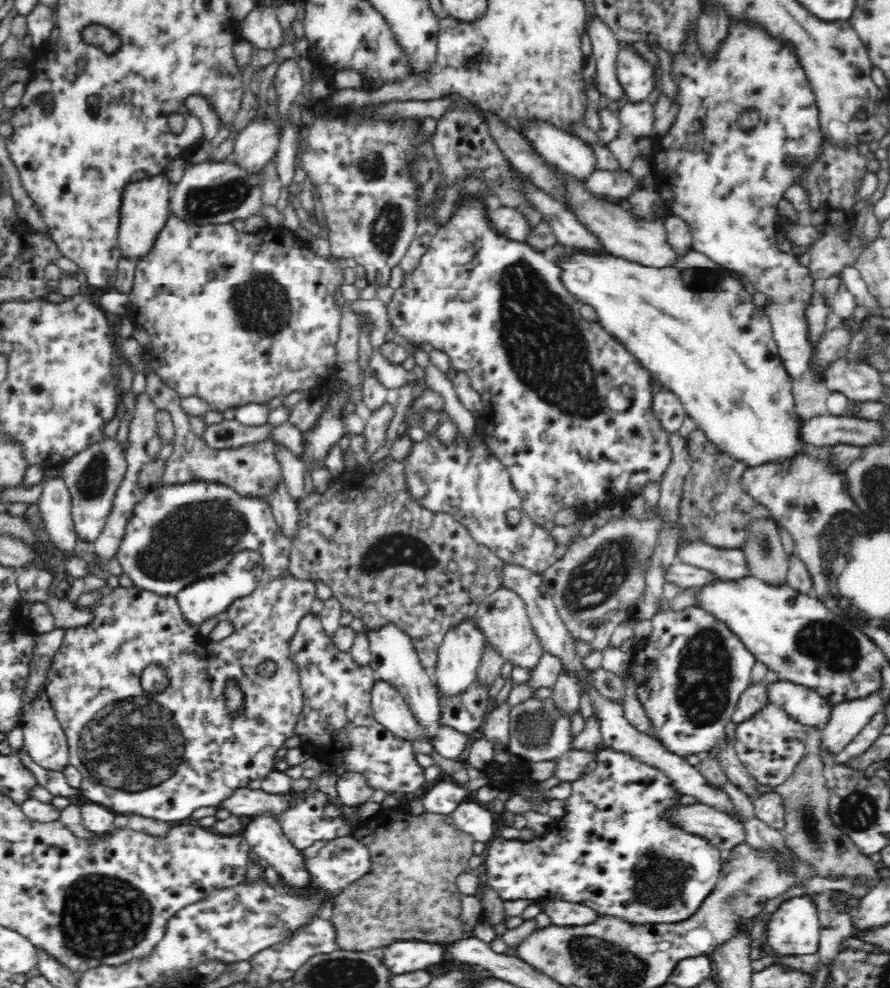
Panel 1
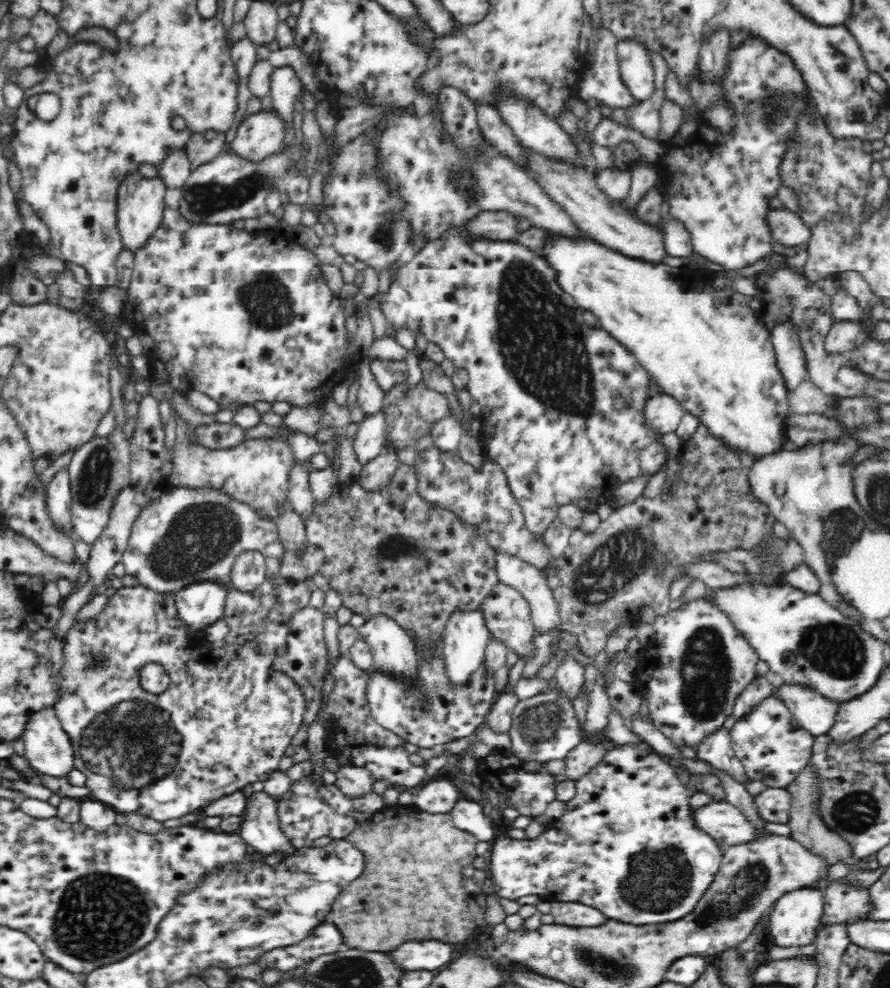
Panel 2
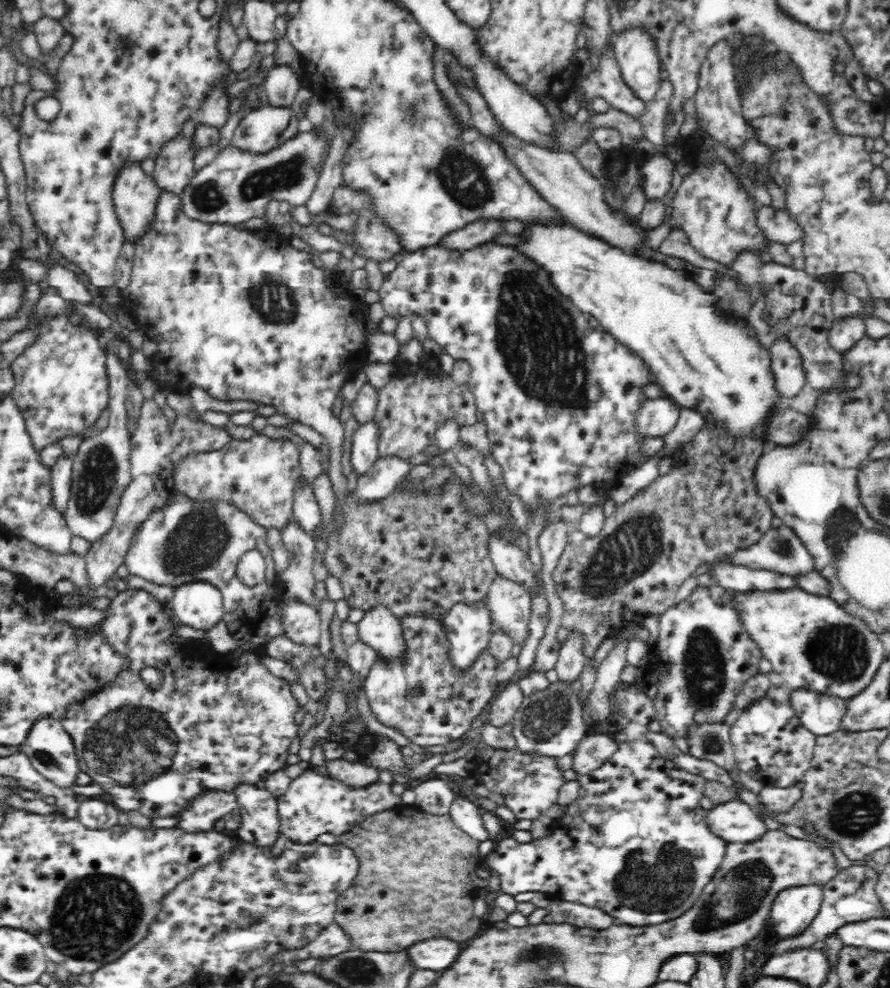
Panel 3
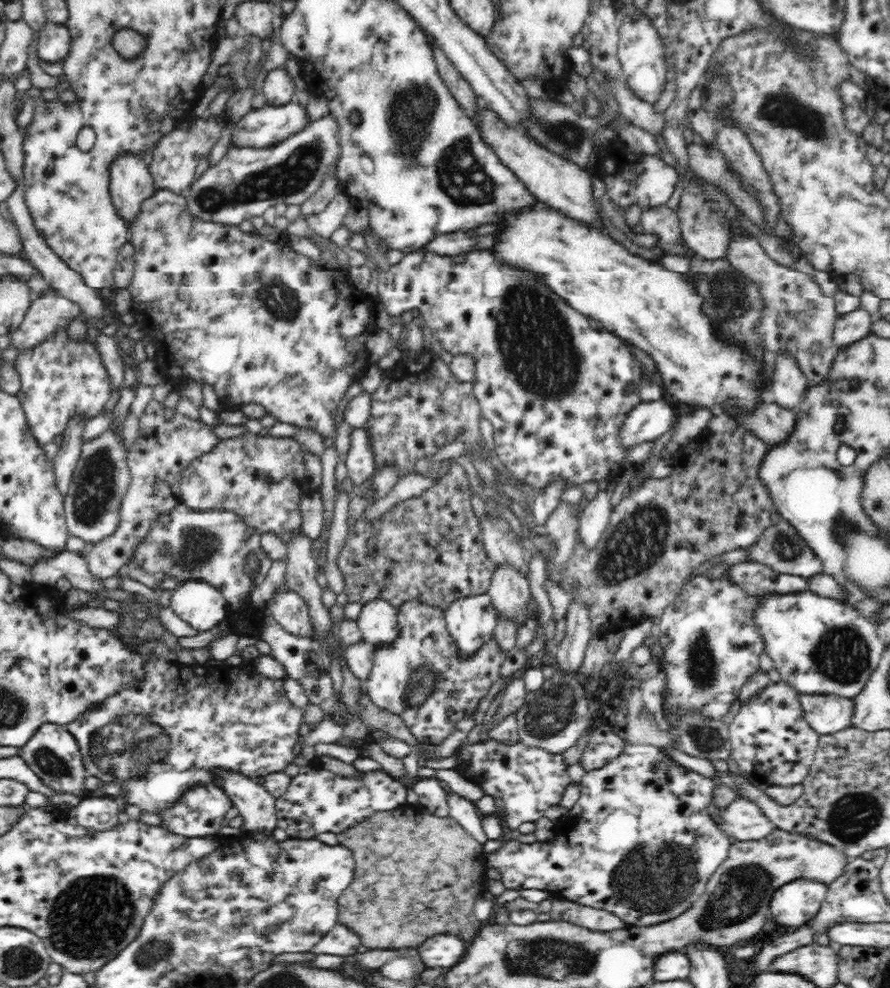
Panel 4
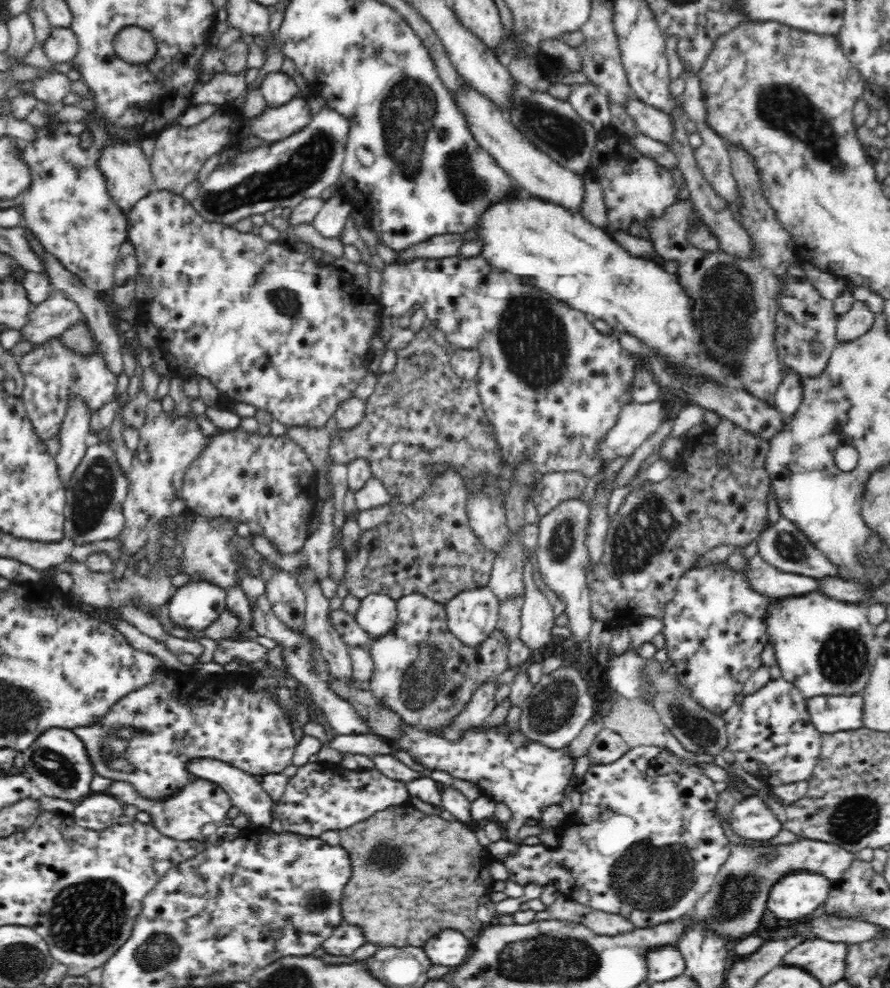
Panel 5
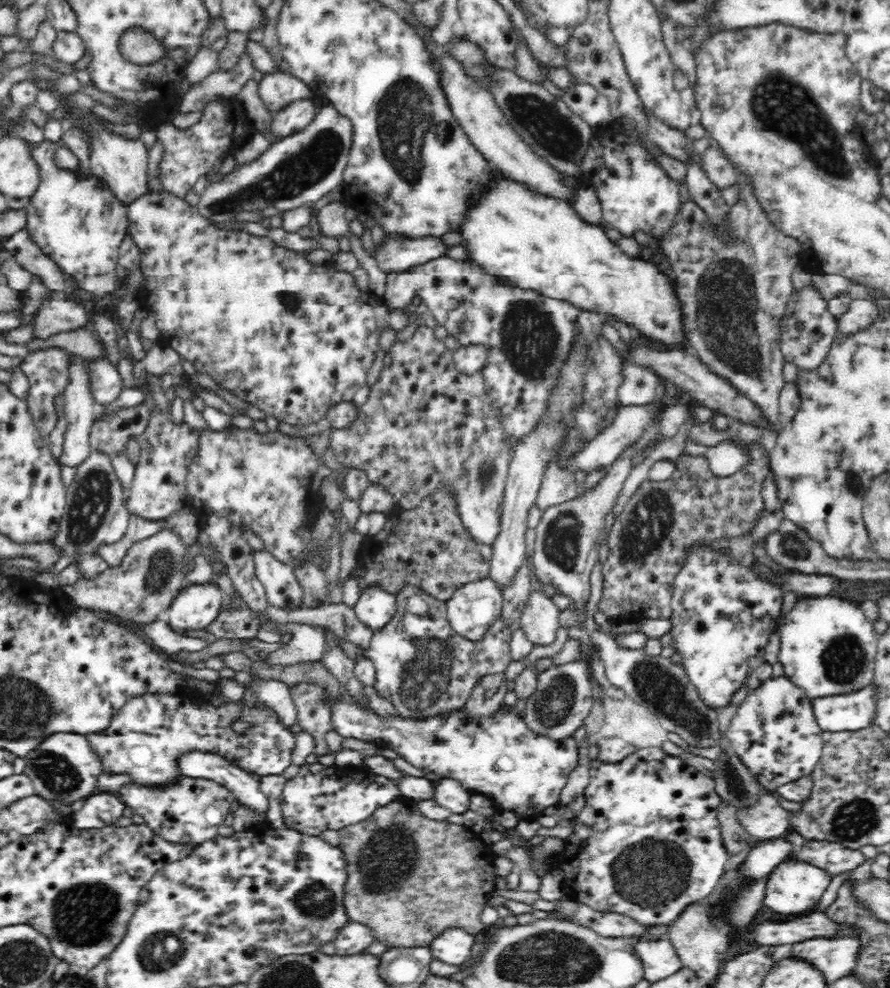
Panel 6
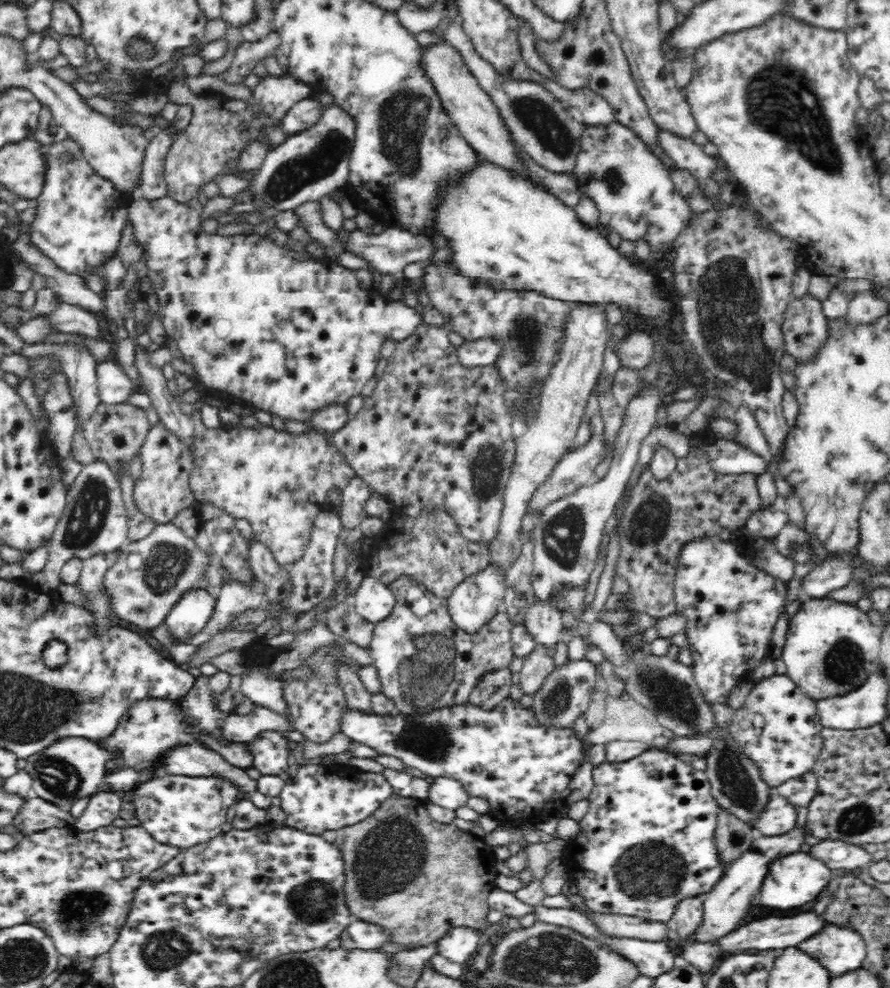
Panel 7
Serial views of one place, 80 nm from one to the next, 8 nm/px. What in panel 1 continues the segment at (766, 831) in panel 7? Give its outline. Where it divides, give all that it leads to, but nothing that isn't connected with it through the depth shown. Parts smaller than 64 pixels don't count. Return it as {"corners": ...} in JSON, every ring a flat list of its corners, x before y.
{"corners":[[697,802,676,806,668,812,668,817,672,817,684,829,707,838,723,853,746,843,746,827,742,819,726,809]]}

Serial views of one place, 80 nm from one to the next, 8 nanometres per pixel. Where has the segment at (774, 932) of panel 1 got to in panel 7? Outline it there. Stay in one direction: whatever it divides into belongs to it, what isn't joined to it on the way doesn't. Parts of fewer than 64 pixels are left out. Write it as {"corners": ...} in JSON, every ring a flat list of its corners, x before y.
{"corners":[[792,851,790,854,782,855,772,859,768,866,764,880,761,882,759,892,759,904,772,906,772,908,798,908,800,910,812,904,825,890,828,882,835,877,832,870,820,857,812,853]]}

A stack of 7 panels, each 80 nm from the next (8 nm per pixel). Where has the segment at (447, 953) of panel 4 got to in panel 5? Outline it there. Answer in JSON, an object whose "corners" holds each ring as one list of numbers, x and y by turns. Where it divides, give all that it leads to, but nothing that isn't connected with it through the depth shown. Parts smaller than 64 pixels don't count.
{"corners":[[447,929,428,940,424,946,424,951,433,964,458,968,467,962,472,952,473,944,474,939,469,939,464,933,458,930]]}

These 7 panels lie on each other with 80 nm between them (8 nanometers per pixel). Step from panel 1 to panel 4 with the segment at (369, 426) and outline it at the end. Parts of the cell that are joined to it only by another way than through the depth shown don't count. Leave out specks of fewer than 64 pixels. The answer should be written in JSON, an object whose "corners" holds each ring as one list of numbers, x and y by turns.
{"corners":[[364,428,354,429,351,435,350,452,346,458,347,474,353,485,363,488,375,474,373,459,366,431]]}

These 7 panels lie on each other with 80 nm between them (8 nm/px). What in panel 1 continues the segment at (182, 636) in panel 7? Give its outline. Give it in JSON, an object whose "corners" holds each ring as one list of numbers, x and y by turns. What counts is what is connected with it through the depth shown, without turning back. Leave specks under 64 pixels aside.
{"corners":[[241,551,236,554,236,557,232,560,232,563,228,564,228,568,224,572,185,586,180,592,175,594,184,620,198,628,206,620,212,620,212,618,225,613,236,597,256,592,255,588,260,584,263,576,262,564,263,557,258,552]]}

